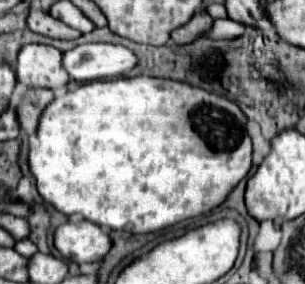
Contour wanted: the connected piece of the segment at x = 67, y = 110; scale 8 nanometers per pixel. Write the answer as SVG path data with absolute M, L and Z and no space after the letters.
M135 76L135 78L117 78L117 80L95 80L79 86L77 90L69 90L63 96L57 96L43 112L37 136L31 142L29 148L29 166L33 176L37 178L37 190L43 196L45 202L53 204L59 212L71 216L81 214L85 220L95 222L99 226L109 226L111 230L125 230L131 234L149 234L163 228L169 228L181 220L195 218L201 214L211 212L219 204L225 202L225 198L233 192L233 188L249 174L251 170L251 138L245 132L247 116L243 110L233 104L231 100L211 94L203 88L177 82L177 80L165 80L165 78L151 78L151 76Z

